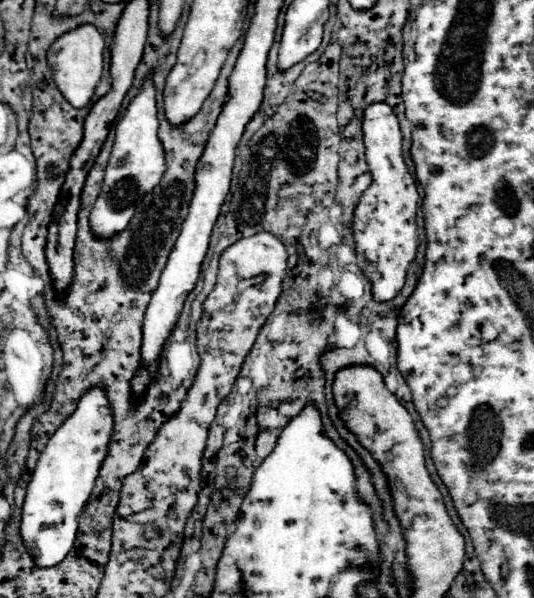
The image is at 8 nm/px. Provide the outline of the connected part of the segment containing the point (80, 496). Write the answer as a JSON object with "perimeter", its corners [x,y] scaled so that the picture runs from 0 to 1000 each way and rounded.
{"perimeter":[[[191,649],[165,652],[150,666],[142,689],[94,729],[60,789],[45,836],[37,896],[71,950],[97,950],[101,943],[112,943],[116,930],[135,920],[146,890],[146,866],[165,839],[187,776],[202,756],[210,696],[187,689],[187,679],[195,676],[202,676],[202,669]]]}

